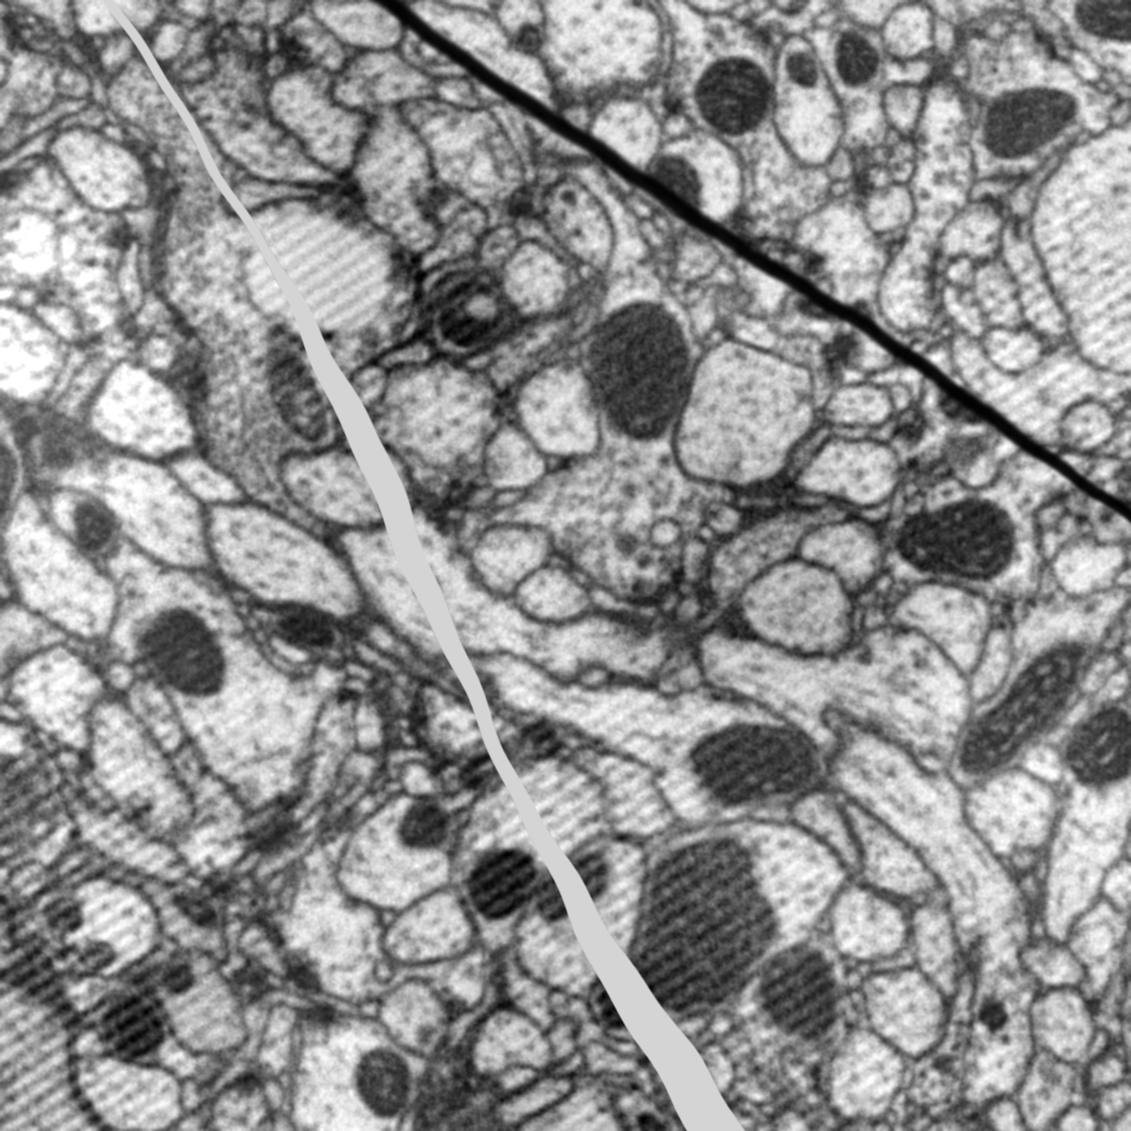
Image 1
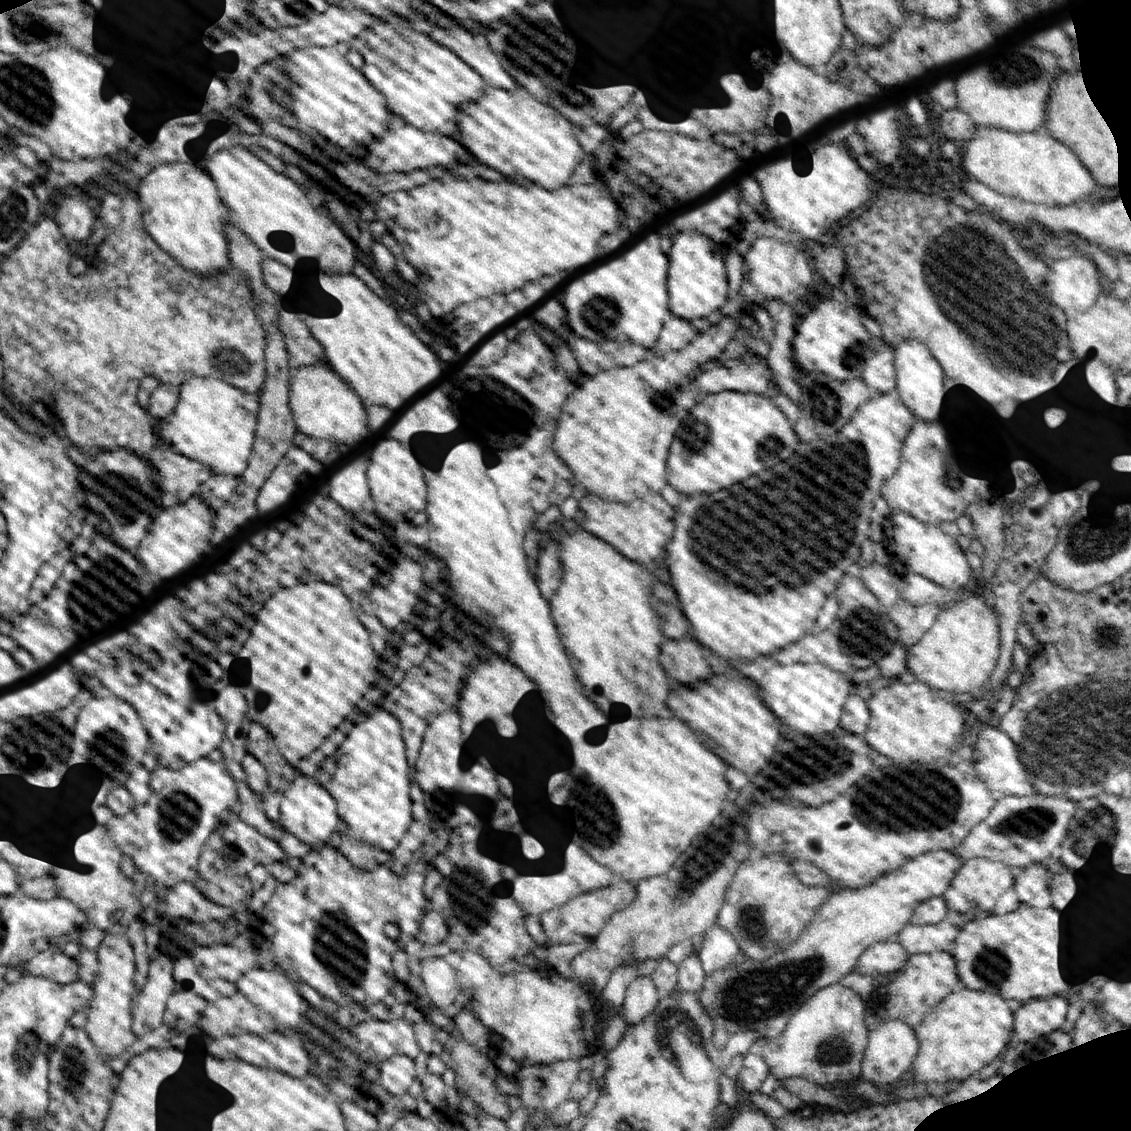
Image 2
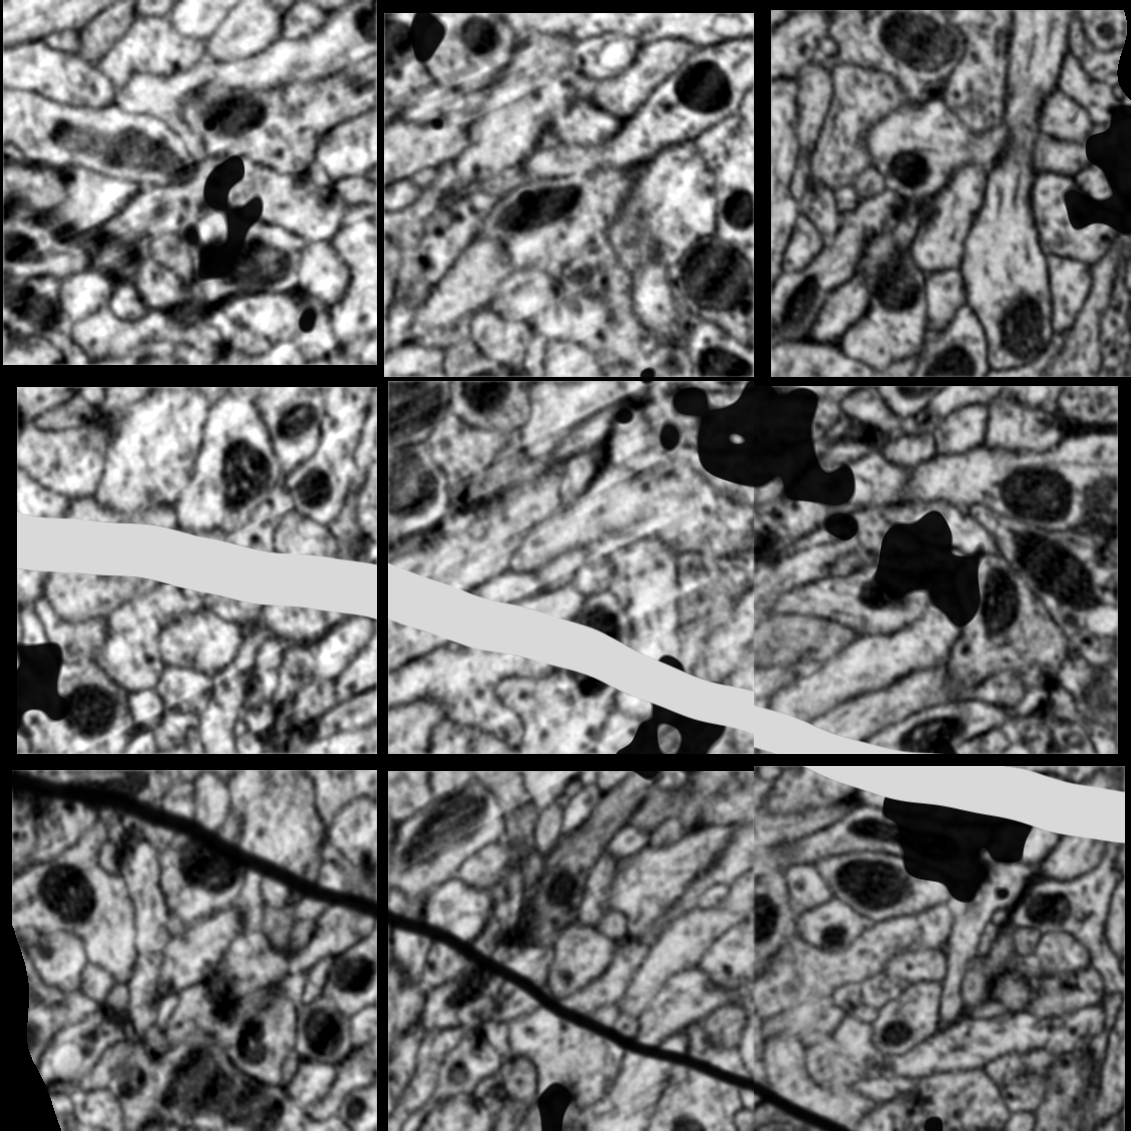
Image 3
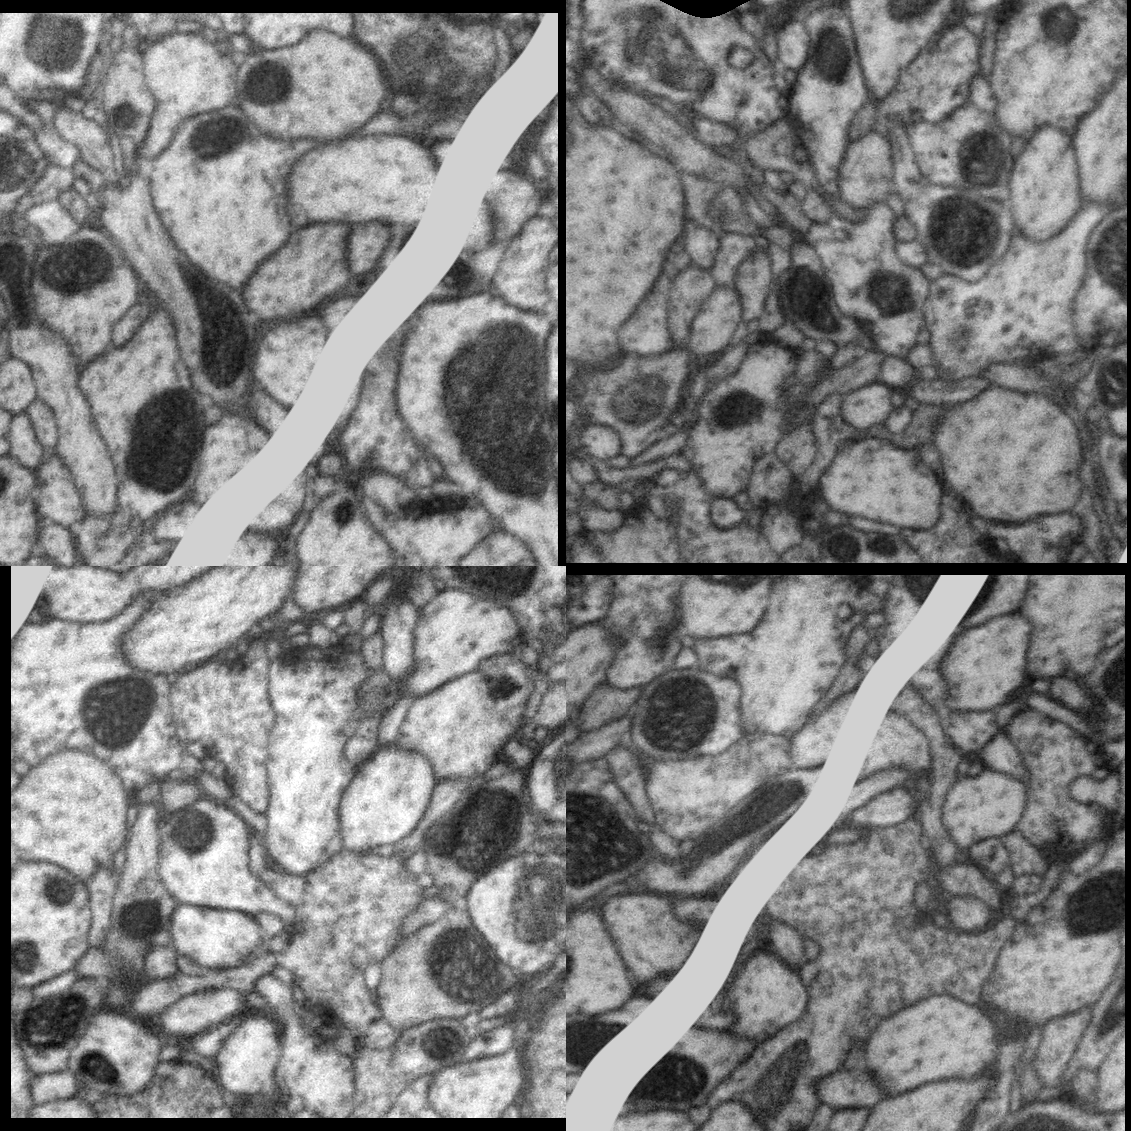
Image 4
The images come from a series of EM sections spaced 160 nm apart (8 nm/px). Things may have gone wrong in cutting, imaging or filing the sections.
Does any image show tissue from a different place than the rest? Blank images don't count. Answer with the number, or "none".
3

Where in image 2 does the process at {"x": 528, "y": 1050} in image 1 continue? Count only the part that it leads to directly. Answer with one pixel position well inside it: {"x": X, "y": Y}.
{"x": 832, "y": 338}

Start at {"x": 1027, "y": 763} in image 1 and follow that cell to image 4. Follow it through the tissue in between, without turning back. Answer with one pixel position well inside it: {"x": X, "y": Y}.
{"x": 56, "y": 225}

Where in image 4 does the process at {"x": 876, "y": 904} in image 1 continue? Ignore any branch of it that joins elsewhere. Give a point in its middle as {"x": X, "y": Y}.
{"x": 290, "y": 362}

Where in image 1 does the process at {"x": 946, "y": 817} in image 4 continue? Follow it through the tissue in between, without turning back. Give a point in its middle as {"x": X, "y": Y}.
{"x": 105, "y": 174}

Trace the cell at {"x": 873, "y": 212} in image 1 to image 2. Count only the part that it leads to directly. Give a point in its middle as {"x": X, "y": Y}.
{"x": 108, "y": 1022}

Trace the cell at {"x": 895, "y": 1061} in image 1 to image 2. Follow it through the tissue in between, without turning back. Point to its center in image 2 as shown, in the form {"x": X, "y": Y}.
{"x": 958, "y": 652}

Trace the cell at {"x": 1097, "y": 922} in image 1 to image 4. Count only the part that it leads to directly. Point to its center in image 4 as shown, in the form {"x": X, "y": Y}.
{"x": 23, "y": 443}

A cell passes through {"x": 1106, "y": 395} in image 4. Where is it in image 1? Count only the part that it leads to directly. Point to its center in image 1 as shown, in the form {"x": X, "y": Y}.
{"x": 554, "y": 405}

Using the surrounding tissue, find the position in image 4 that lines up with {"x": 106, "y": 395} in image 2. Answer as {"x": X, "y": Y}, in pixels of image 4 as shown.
{"x": 805, "y": 905}

